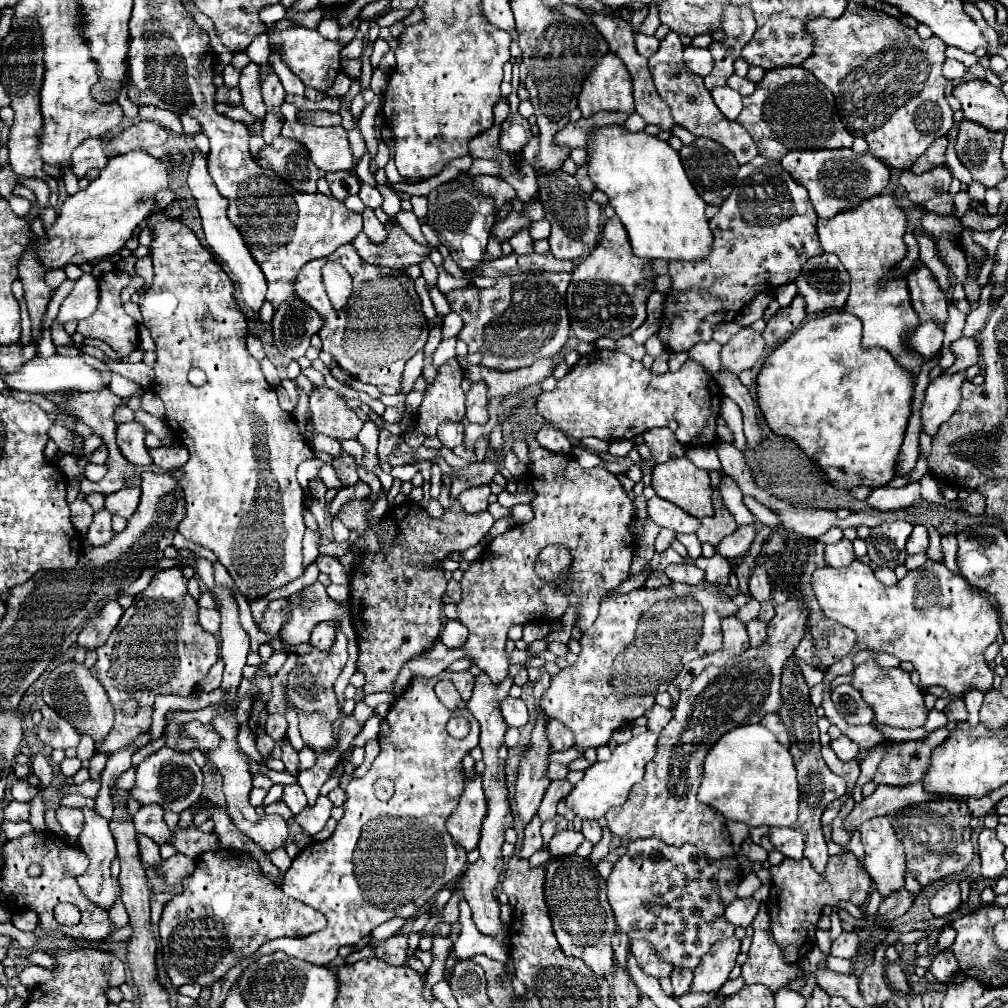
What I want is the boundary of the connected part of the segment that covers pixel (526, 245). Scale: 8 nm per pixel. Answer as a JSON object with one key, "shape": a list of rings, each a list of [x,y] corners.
{"shape":[[[528,226],[522,232],[518,232],[518,236],[510,238],[510,244],[512,244],[514,252],[518,252],[518,254],[532,252],[532,238],[530,238],[530,232],[528,232]]]}

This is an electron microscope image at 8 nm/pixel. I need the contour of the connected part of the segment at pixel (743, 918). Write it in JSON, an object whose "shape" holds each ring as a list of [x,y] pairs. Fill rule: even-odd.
{"shape":[[[736,898],[726,906],[726,920],[734,926],[748,928],[758,914],[758,902],[754,898]]]}

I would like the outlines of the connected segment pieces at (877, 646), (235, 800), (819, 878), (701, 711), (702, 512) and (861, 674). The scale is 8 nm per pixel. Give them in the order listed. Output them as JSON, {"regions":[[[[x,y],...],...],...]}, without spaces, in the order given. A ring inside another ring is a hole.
{"regions":[[[[928,558],[922,568],[908,572],[896,586],[884,586],[874,576],[874,570],[860,560],[854,560],[850,566],[844,568],[824,566],[814,572],[812,580],[814,594],[822,612],[828,618],[852,628],[858,634],[858,648],[888,652],[898,656],[900,660],[912,662],[916,672],[920,674],[922,686],[936,684],[946,688],[954,696],[962,696],[970,688],[980,692],[992,688],[994,672],[988,668],[982,652],[986,650],[986,646],[996,642],[998,634],[1002,634],[998,612],[980,592],[976,592],[962,576],[950,572],[942,562],[934,562]]],[[[226,712],[224,716],[216,716],[212,722],[210,722],[214,728],[218,728],[220,736],[222,736],[222,744],[216,748],[207,752],[209,760],[214,762],[218,766],[218,772],[222,774],[224,778],[224,794],[226,794],[226,800],[228,800],[228,814],[232,818],[232,822],[238,826],[240,832],[244,832],[246,836],[250,836],[256,844],[262,846],[262,850],[270,852],[270,850],[276,850],[280,846],[286,844],[288,840],[288,824],[282,816],[278,814],[264,814],[264,816],[258,816],[254,812],[254,806],[249,802],[249,794],[253,788],[252,774],[250,768],[248,768],[248,760],[244,756],[244,766],[242,766],[242,760],[238,758],[238,752],[240,752],[240,746],[236,742],[236,734],[238,734],[238,724],[234,720],[234,712]]],[[[852,852],[830,856],[826,866],[826,876],[814,872],[808,858],[802,860],[790,860],[786,858],[780,866],[772,866],[772,888],[768,896],[768,910],[770,910],[770,932],[784,952],[784,960],[788,964],[798,962],[802,956],[806,956],[814,944],[814,932],[818,918],[822,914],[824,906],[836,906],[844,900],[862,906],[870,894],[872,880],[866,870],[858,868],[858,860]]],[[[790,598],[788,602],[776,606],[776,616],[768,624],[768,636],[762,648],[750,646],[740,656],[730,658],[724,668],[710,666],[692,680],[692,684],[680,694],[672,720],[660,732],[656,756],[646,766],[644,778],[634,784],[626,804],[606,812],[604,818],[612,834],[626,842],[658,838],[674,846],[694,844],[710,860],[734,856],[732,840],[726,832],[726,818],[696,798],[702,764],[708,750],[726,732],[746,724],[758,724],[768,712],[778,712],[782,704],[782,666],[792,656],[792,648],[804,634],[806,616],[808,610],[804,604]]],[[[688,456],[672,458],[670,462],[656,464],[654,470],[652,470],[652,488],[656,490],[656,496],[660,496],[668,502],[674,502],[676,506],[680,506],[682,510],[686,510],[692,516],[704,518],[704,516],[714,514],[714,508],[712,508],[712,502],[710,502],[710,494],[712,494],[710,492],[712,490],[710,472],[696,468]]],[[[868,660],[864,664],[854,666],[850,672],[850,684],[862,694],[864,702],[874,710],[876,720],[880,724],[888,724],[892,728],[918,728],[924,726],[928,710],[924,708],[924,696],[920,688],[910,680],[910,674],[902,668],[884,670],[876,660]]]]}

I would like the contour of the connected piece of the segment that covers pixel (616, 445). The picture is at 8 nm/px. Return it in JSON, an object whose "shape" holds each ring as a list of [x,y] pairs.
{"shape":[[[614,440],[614,442],[610,442],[608,454],[612,454],[614,458],[622,458],[622,456],[628,456],[632,446],[634,446],[632,440]]]}

